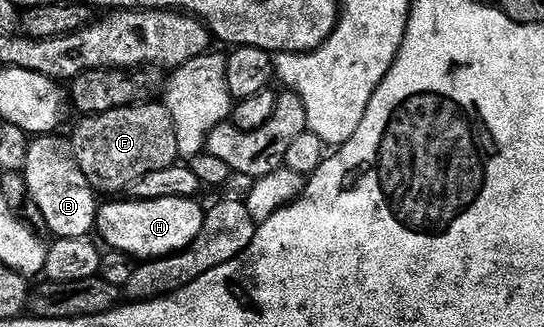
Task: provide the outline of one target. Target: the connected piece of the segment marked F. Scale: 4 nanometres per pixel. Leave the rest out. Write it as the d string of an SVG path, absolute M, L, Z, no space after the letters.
M158 101L140 102L133 106L122 106L109 112L89 114L82 119L83 123L75 130L75 135L70 135L69 141L75 152L77 164L88 178L89 184L96 192L104 190L107 196L115 196L118 190L125 191L145 176L146 173L157 169L169 168L180 161L179 149L177 148L177 132L173 124L173 116L169 113L166 105Z

